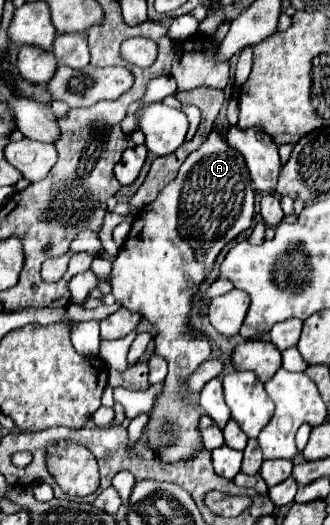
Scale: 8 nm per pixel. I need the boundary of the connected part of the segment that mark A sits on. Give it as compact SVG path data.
M214 130L206 138L206 142L186 158L186 162L178 170L178 176L168 186L164 186L164 190L160 190L158 198L138 212L130 230L130 238L126 240L116 260L112 262L112 276L108 282L112 286L112 294L116 302L134 312L140 312L144 318L148 318L154 324L156 328L154 354L168 362L168 376L164 380L164 388L156 396L148 424L144 426L142 432L142 440L148 442L156 458L164 464L186 460L192 456L192 452L196 454L200 448L204 450L202 436L198 430L202 408L198 404L188 404L186 382L200 368L200 364L210 358L212 350L204 338L192 336L188 332L190 298L196 294L198 284L210 272L218 252L252 224L252 216L254 216L254 188L248 168L242 160L242 154L230 148L222 140L220 132Z

